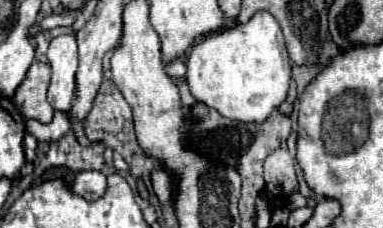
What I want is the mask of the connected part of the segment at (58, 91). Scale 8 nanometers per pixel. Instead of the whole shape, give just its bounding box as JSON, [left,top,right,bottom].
[46,34,78,116]

